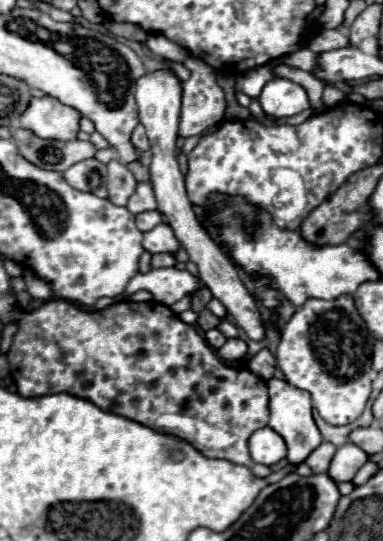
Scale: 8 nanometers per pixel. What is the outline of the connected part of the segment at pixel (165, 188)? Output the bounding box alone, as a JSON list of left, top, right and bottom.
[136,70,266,340]

